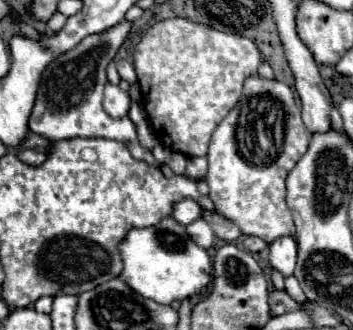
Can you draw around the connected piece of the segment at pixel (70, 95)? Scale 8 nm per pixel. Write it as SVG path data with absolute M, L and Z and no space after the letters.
M124 20L106 32L86 36L74 50L60 54L58 58L54 58L46 66L46 70L42 74L40 88L38 88L36 104L32 108L30 122L28 122L30 132L40 134L40 136L48 138L50 142L64 140L64 138L76 138L76 136L120 140L128 146L128 150L132 152L132 156L136 160L144 160L146 164L160 168L160 162L156 162L152 152L140 146L140 142L136 138L134 124L130 122L130 118L112 120L112 116L108 116L102 108L106 66L108 66L108 62L114 60L120 44L126 40L128 32L130 32L130 22Z

